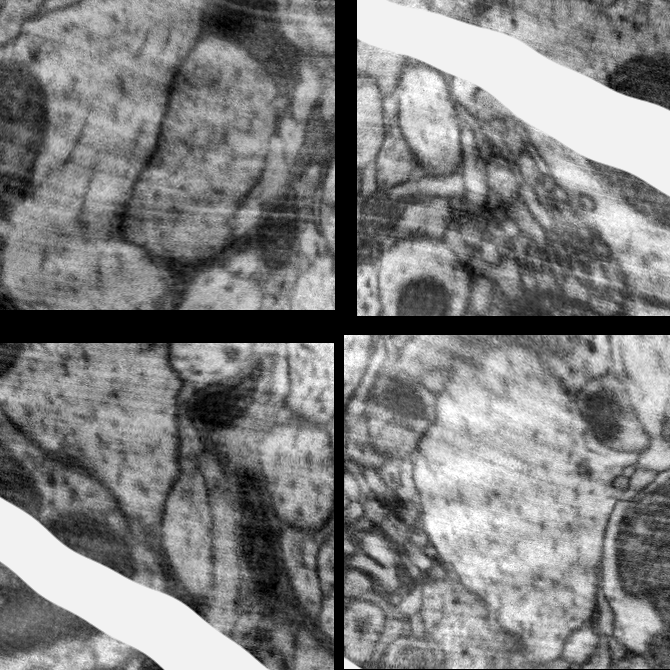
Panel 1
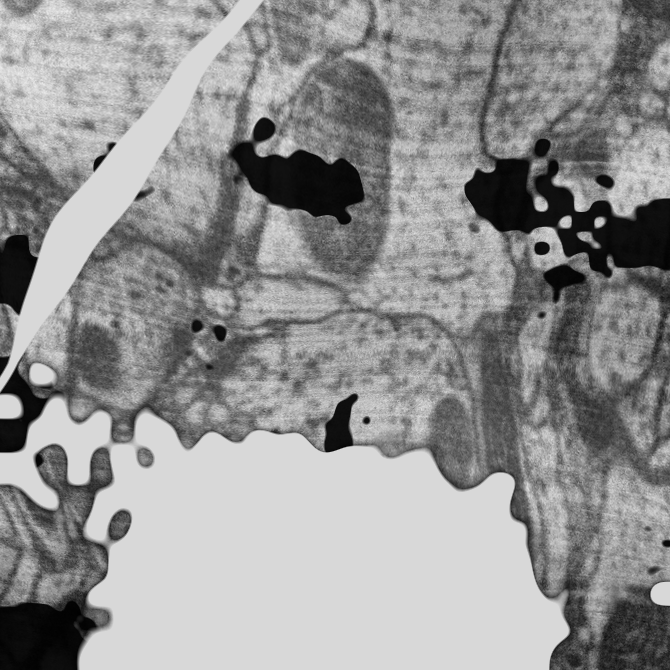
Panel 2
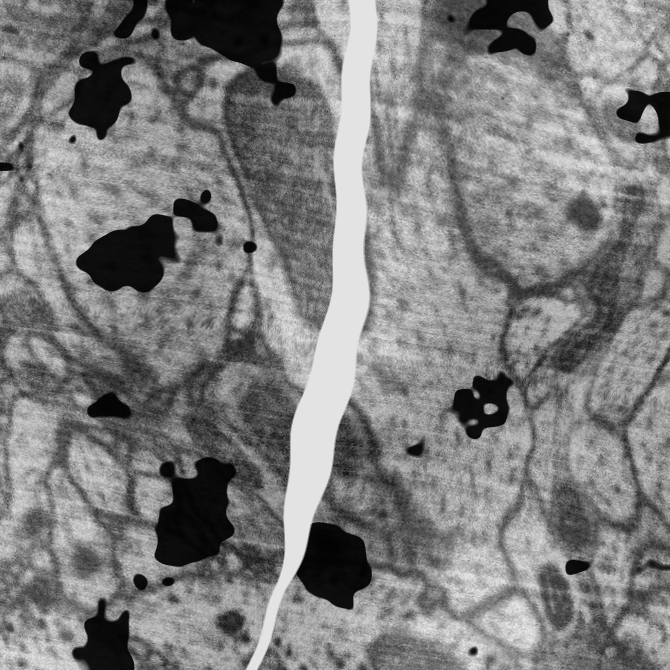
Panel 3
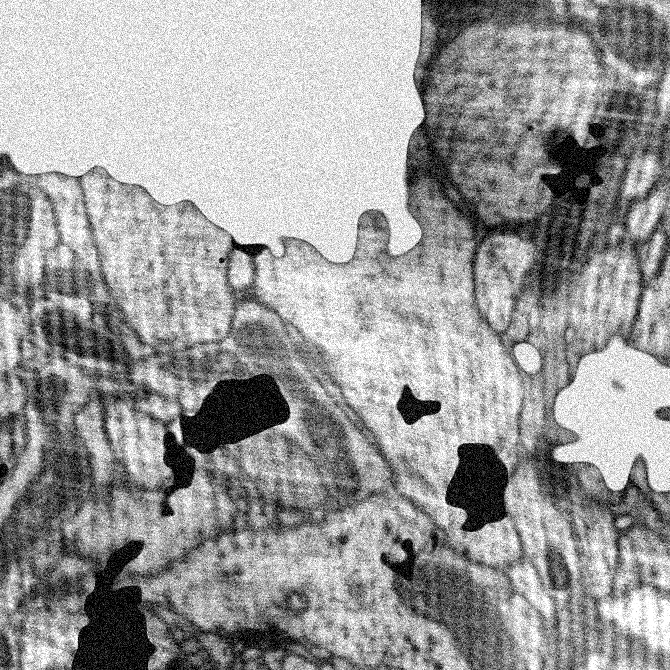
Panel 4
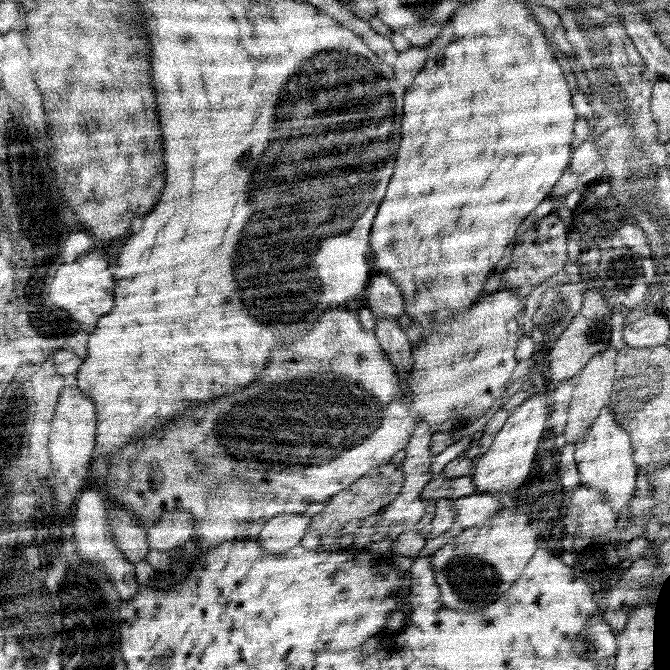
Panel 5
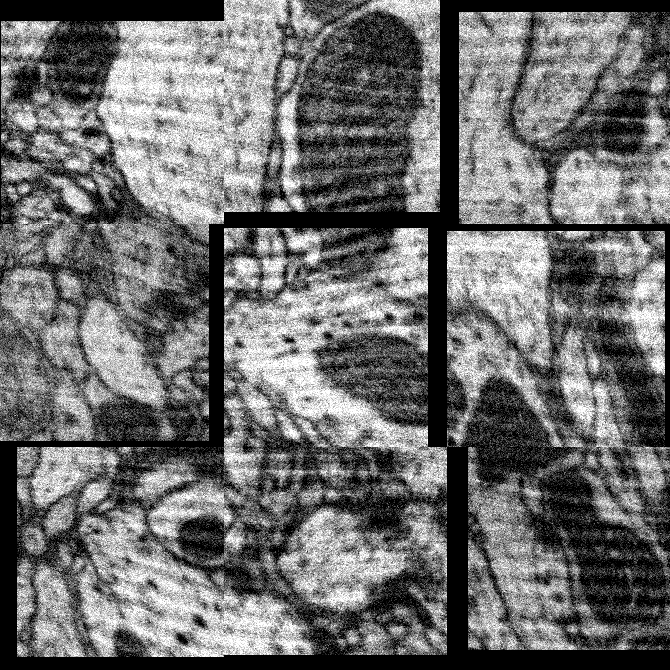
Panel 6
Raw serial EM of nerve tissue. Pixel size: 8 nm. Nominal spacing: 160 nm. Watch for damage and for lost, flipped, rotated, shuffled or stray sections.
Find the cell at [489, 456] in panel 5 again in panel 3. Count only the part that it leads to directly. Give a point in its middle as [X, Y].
[106, 481]

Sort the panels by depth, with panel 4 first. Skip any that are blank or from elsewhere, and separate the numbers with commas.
4, 3, 5, 1, 6, 2

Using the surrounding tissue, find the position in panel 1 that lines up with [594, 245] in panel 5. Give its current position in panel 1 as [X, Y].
[390, 600]

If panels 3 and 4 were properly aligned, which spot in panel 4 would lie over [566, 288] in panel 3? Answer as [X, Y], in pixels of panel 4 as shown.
[534, 213]

